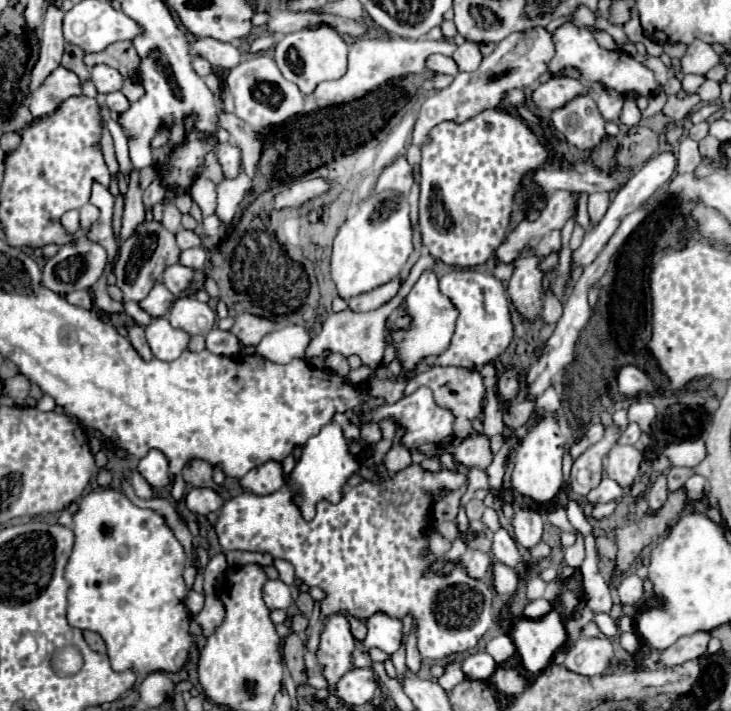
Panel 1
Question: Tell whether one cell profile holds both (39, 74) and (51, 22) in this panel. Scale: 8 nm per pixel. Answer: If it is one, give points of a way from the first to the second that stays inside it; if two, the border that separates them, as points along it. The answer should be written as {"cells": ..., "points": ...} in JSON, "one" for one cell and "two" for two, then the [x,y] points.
{"cells":"one","points":[[45,48]]}

